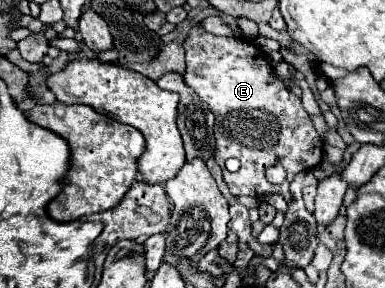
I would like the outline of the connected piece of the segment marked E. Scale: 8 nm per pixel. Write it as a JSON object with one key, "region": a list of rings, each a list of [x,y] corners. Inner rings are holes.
{"region":[[[193,27],[185,39],[185,83],[209,105],[215,115],[217,153],[215,161],[223,169],[223,179],[229,185],[231,195],[251,195],[263,199],[267,195],[281,195],[291,201],[289,183],[305,169],[313,169],[323,159],[323,143],[313,127],[311,117],[283,81],[273,75],[273,67],[265,59],[265,53],[251,41],[237,37],[217,37],[205,33],[201,27]],[[235,157],[241,161],[237,173],[225,169],[225,161]],[[273,165],[283,165],[287,177],[281,185],[269,183],[265,171]]]}

